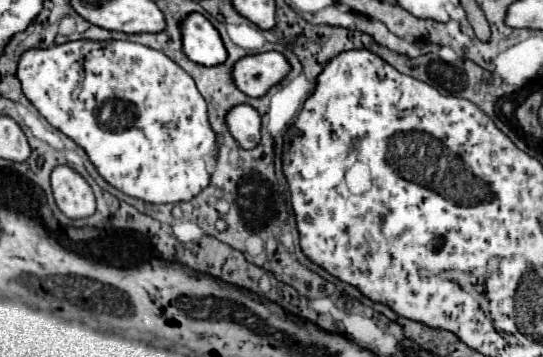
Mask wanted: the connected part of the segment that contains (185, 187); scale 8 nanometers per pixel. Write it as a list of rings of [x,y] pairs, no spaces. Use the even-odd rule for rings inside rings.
[[[70,41],[70,43],[62,43],[62,45],[52,45],[48,49],[24,51],[24,55],[18,61],[18,81],[22,85],[22,93],[40,111],[40,115],[54,129],[62,131],[66,137],[76,141],[90,157],[96,171],[118,191],[122,191],[130,197],[142,199],[146,203],[182,203],[182,201],[190,201],[194,195],[198,195],[198,191],[202,191],[202,187],[206,187],[206,183],[210,179],[210,175],[206,171],[206,155],[216,157],[216,153],[218,153],[216,137],[214,137],[214,131],[210,129],[208,115],[206,115],[206,101],[198,93],[194,79],[182,67],[178,67],[172,59],[168,59],[164,53],[144,47],[140,43],[132,43],[132,41]]]

